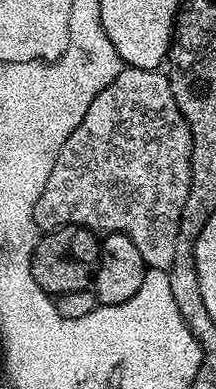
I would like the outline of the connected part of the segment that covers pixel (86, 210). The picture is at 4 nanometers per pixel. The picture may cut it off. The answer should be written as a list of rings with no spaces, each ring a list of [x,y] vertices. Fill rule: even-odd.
[[[124,67],[123,71],[117,74],[117,78],[113,78],[113,82],[109,82],[109,86],[105,86],[105,90],[101,90],[101,94],[97,94],[97,98],[93,98],[93,106],[89,106],[85,118],[81,118],[81,126],[77,126],[77,130],[73,130],[73,134],[69,134],[65,146],[61,146],[61,150],[57,154],[57,162],[53,162],[49,182],[45,182],[45,190],[41,194],[41,198],[37,198],[33,210],[36,229],[54,230],[74,226],[76,228],[88,228],[96,234],[120,232],[129,237],[133,244],[137,246],[137,250],[141,250],[141,258],[147,263],[148,268],[166,270],[171,267],[173,254],[177,250],[177,230],[181,226],[181,206],[185,206],[185,198],[189,194],[191,135],[189,134],[189,126],[173,98],[171,81],[164,73],[163,76],[161,73],[162,71],[159,70],[150,72],[140,68]]]

